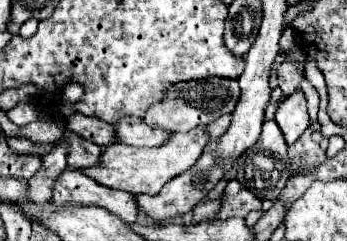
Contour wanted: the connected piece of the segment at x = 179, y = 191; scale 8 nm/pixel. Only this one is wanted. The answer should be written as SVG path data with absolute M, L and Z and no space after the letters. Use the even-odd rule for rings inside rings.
M225 114L225 116L221 116L215 124L209 124L209 134L211 134L211 142L207 144L207 148L203 150L203 154L201 154L201 158L199 158L199 162L189 170L189 172L183 172L183 174L179 174L179 176L175 176L173 180L169 180L163 188L161 188L161 192L157 194L157 196L147 196L147 194L137 194L135 196L135 202L137 202L137 208L139 208L139 212L143 212L147 218L151 218L153 222L165 222L165 220L169 220L169 218L175 218L175 216L183 216L183 214L187 214L187 212L191 212L191 208L201 200L201 198L205 198L207 196L207 192L211 192L211 188L215 188L215 184L221 180L221 170L215 166L215 156L213 156L213 152L215 152L215 142L219 140L219 136L227 130L227 126L229 126L229 122L232 120L231 114Z

